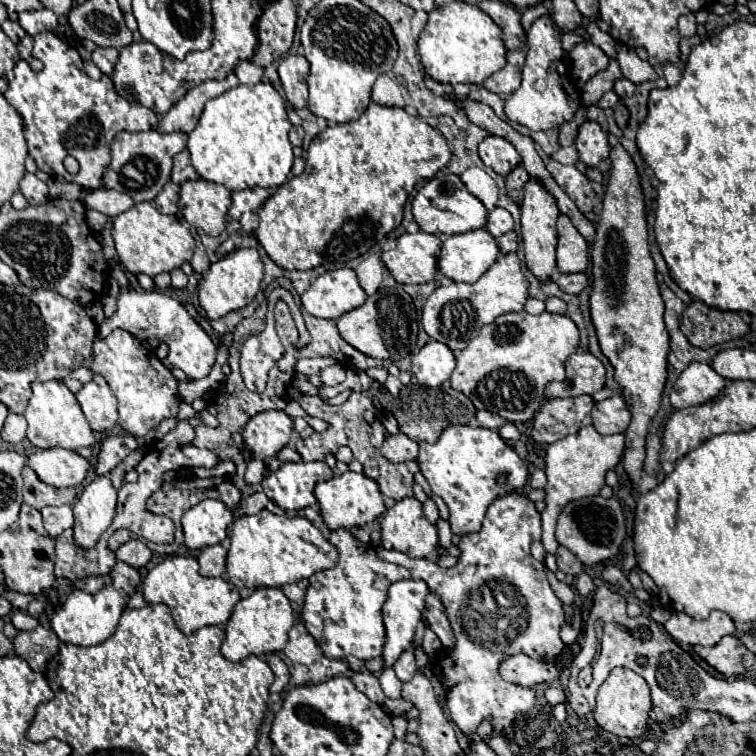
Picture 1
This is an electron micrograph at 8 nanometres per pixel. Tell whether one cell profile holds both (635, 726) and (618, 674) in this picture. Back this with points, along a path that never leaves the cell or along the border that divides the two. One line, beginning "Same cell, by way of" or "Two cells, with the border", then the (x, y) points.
Same cell, by way of (624, 702)

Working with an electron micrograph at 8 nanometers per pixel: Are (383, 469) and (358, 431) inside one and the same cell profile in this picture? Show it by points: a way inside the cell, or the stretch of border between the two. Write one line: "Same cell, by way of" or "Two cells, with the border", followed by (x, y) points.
Same cell, by way of (378, 458), (365, 441)

